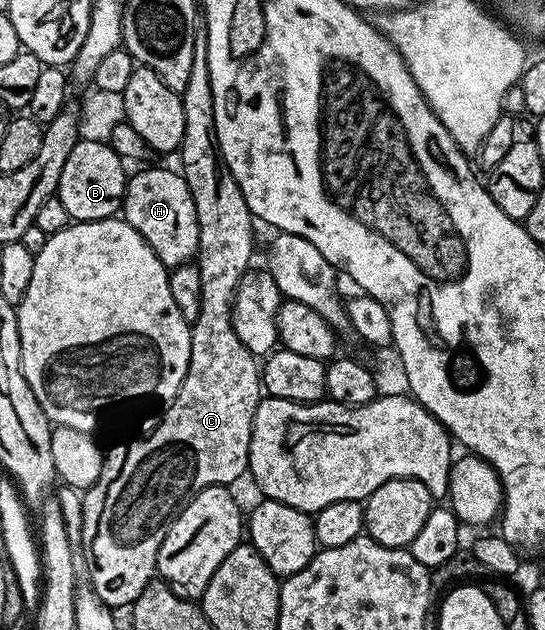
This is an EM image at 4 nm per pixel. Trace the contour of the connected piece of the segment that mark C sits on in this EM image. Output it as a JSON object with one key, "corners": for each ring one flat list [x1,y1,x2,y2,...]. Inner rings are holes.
{"corners":[[200,21,195,27,196,33,196,49,192,49,192,74,188,76,188,85,184,85,184,89,180,92,182,96,182,104,184,105,184,141,180,148,180,156,182,155,182,167,180,166,180,173,185,177,188,189,192,193,192,201,196,205,196,221,198,222,198,253,196,262,200,269,200,313,192,321,190,329,190,360,188,361,188,373,184,377,184,381,180,385,178,395,171,399,169,404,161,408,162,415,147,414,147,419,139,418,137,420,138,428,131,433,127,439,122,439,115,445,111,451,105,452,102,468,100,469,100,477,90,487,85,488,82,496,82,541,80,544,80,551,86,554,86,571,90,588,96,593,96,597,100,597,100,601,104,601,104,605,108,605,112,609,129,608,136,601,136,597,140,597,140,593,144,593,144,589,155,578,158,570,158,553,160,551,160,541,164,541,164,537,170,528,170,522,189,505,194,498,199,495,205,487,216,487,219,485,234,485,241,475,247,474,250,465,250,438,252,437,252,425,256,417,256,409,258,404,264,398,264,388,262,385,262,377,260,374,260,363,255,355,248,349,244,349,244,341,240,341,240,337,236,337,236,329,232,329,232,321,230,320,230,310,234,304,234,294,240,285,240,277,244,277,246,271,251,270,252,263,250,258,254,255,254,226,256,220,254,215,248,209,248,201,244,201,244,193,240,189,240,185,236,181,236,177,232,177,232,173,228,169,228,165,222,156,222,150,218,144,216,137,216,109,212,101,212,81,208,73,208,37,205,22]]}

